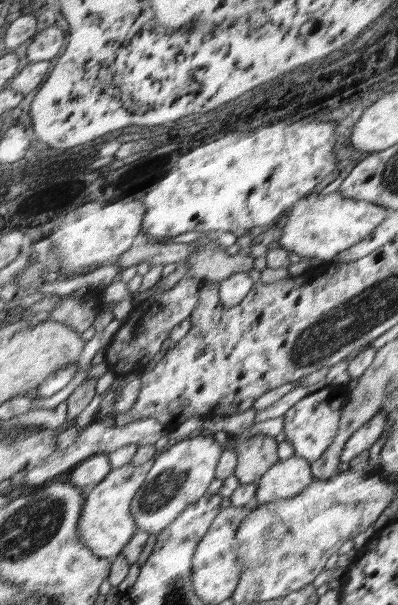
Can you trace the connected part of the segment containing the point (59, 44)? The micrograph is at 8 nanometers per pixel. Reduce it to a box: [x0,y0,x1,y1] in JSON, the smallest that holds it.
[27,27,68,64]

